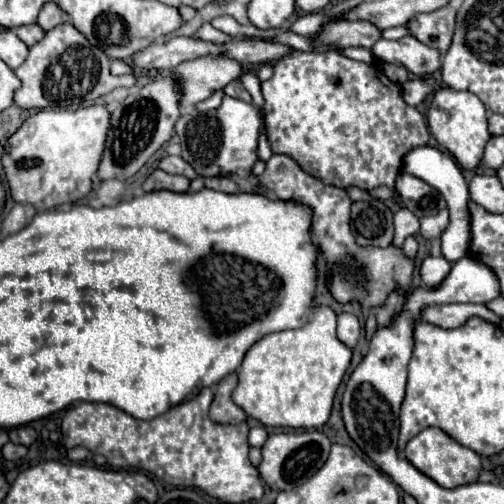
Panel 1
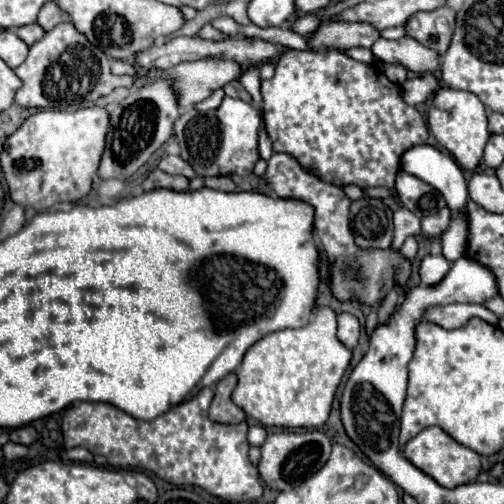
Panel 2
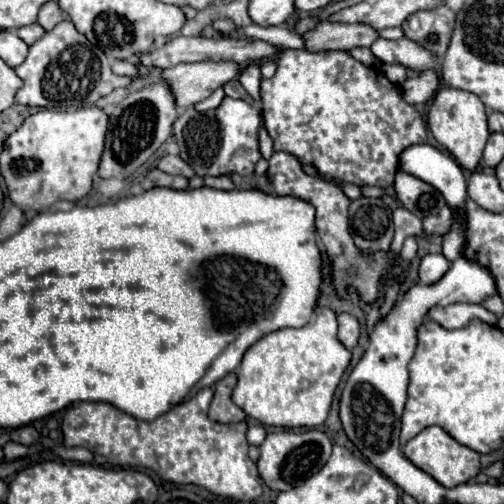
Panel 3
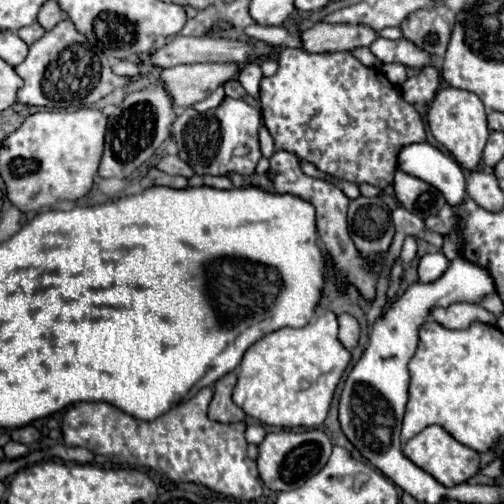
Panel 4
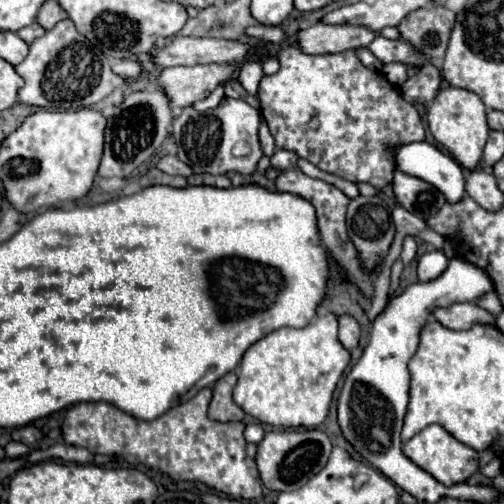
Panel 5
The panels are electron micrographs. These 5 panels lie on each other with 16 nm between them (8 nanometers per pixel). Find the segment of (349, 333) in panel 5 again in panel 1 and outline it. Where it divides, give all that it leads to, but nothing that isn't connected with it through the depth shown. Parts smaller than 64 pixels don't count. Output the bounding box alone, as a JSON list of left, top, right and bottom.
[338,314,360,348]

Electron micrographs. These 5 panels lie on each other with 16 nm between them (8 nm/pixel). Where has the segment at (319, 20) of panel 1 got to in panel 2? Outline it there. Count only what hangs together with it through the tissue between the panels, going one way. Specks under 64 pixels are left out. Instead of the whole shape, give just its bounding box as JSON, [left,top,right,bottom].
[292,16,320,36]

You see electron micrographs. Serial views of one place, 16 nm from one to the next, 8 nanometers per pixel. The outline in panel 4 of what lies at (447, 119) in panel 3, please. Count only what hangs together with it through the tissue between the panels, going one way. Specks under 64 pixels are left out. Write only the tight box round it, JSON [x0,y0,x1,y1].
[426,86,488,170]

